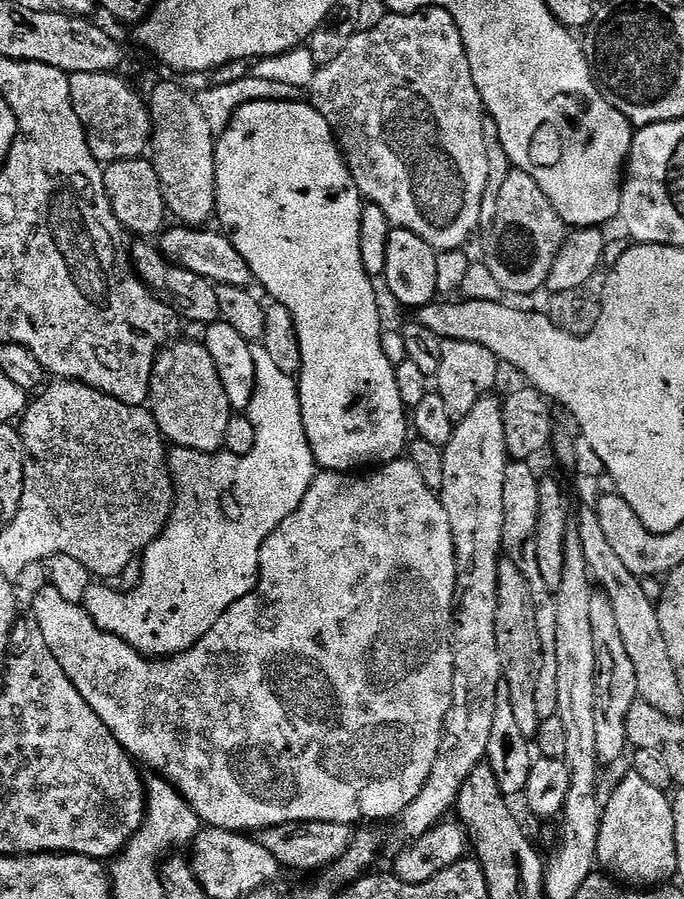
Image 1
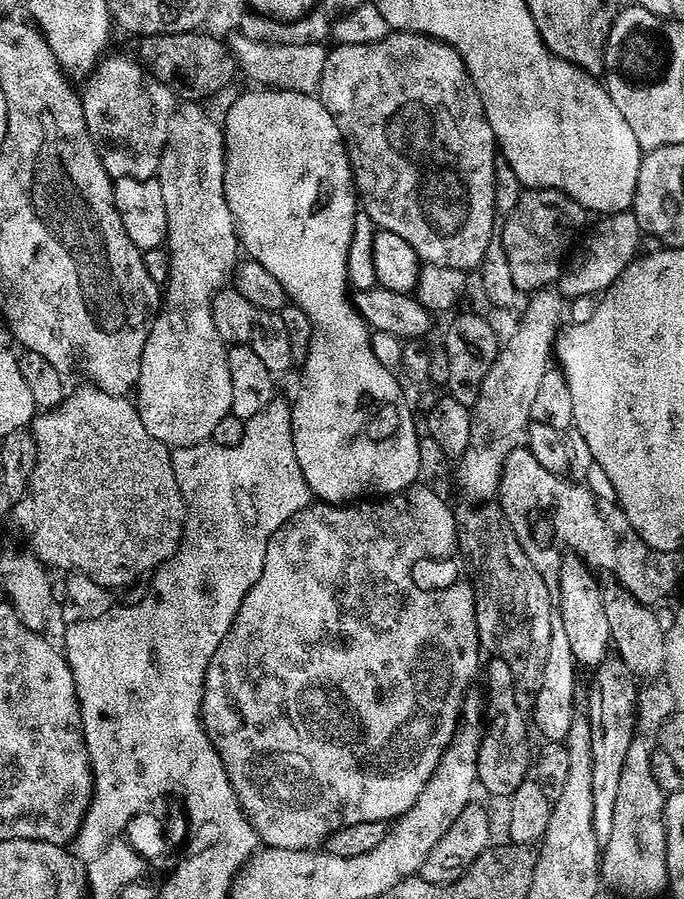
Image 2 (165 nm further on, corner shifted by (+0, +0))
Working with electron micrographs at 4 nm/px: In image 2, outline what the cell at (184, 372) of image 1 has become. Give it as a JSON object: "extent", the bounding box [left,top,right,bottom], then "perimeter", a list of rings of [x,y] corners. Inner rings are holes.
{"extent":[134,106,242,449],"perimeter":[[[184,106],[181,112],[176,112],[168,120],[168,145],[164,148],[164,153],[159,153],[160,171],[158,173],[158,183],[160,185],[160,193],[162,194],[162,202],[166,218],[168,219],[168,234],[166,237],[166,253],[168,257],[168,280],[164,292],[164,305],[160,308],[160,313],[155,313],[154,319],[151,321],[148,329],[148,337],[146,338],[146,346],[142,350],[142,358],[140,359],[140,373],[138,374],[138,382],[134,389],[134,403],[136,411],[140,413],[142,426],[146,428],[148,433],[158,442],[168,445],[169,449],[193,448],[195,444],[202,444],[211,441],[211,434],[214,432],[214,426],[218,425],[222,419],[230,415],[232,411],[232,383],[230,382],[230,372],[228,366],[228,354],[226,345],[221,340],[218,330],[214,326],[214,318],[212,317],[212,299],[216,293],[225,287],[224,284],[229,283],[230,277],[233,275],[238,261],[236,255],[241,255],[242,245],[236,235],[236,226],[232,222],[232,215],[228,209],[228,204],[224,200],[224,133],[221,125],[216,124],[203,112],[200,106]]]}

